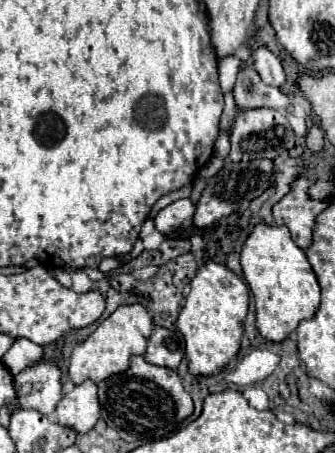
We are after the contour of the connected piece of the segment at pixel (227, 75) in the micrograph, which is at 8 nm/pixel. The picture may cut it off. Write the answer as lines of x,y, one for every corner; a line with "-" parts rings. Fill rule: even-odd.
225,56
218,60
219,84
223,92
233,90
235,84
235,76
239,72
239,58
235,56

